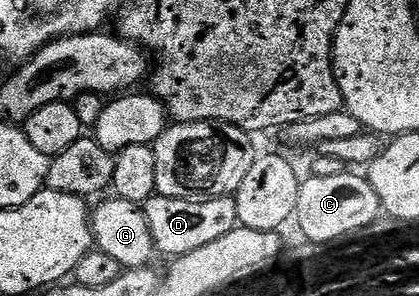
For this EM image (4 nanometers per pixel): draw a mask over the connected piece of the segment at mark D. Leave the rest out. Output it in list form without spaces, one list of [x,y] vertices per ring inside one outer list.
[[[155,196],[144,203],[148,228],[152,228],[154,249],[159,255],[181,256],[220,240],[220,236],[232,232],[239,226],[236,216],[236,200],[232,196],[224,198],[163,198]]]

